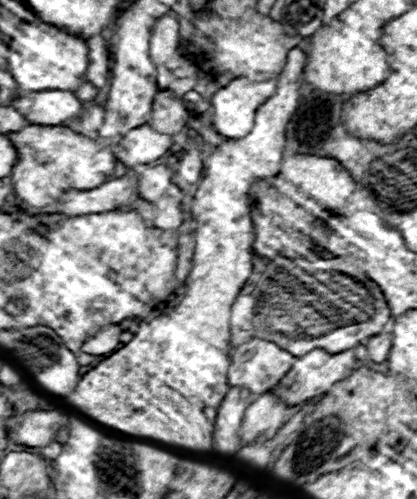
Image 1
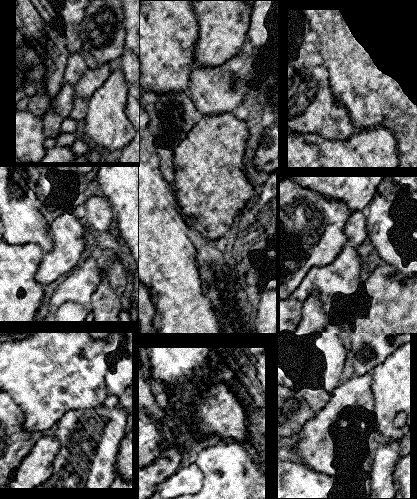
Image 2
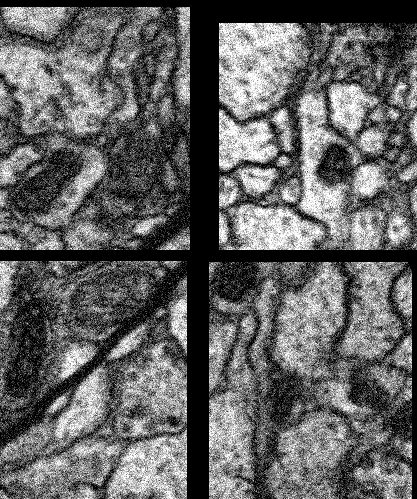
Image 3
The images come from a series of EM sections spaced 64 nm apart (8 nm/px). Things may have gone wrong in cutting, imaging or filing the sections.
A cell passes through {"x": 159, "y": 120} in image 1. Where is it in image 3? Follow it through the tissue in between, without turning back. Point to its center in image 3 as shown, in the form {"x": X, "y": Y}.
{"x": 375, "y": 140}

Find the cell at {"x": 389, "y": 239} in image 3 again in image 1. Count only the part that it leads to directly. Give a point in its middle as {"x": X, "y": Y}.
{"x": 191, "y": 166}

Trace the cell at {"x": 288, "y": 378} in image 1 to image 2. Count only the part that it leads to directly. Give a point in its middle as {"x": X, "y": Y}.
{"x": 337, "y": 284}

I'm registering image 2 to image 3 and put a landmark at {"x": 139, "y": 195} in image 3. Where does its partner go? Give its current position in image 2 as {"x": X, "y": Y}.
{"x": 154, "y": 460}

